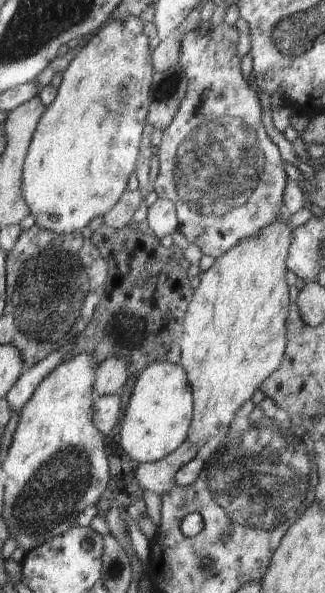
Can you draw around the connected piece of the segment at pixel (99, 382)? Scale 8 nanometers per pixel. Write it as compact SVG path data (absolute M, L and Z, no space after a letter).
M104 357L104 360L98 364L97 375L95 375L93 384L95 396L103 397L103 395L121 393L130 375L127 368L128 365L123 359Z

